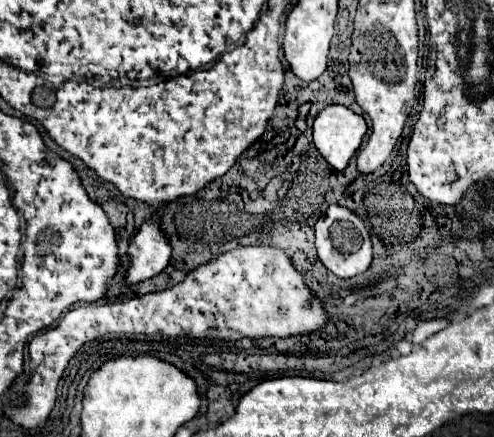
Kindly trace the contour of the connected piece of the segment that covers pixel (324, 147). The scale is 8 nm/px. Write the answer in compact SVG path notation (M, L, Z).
M326 106L314 120L314 146L336 170L344 170L360 148L366 120L346 106Z

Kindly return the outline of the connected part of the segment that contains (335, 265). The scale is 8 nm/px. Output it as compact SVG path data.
M328 206L326 214L316 220L314 232L316 232L318 258L330 272L334 272L340 278L352 278L368 270L372 262L370 234L366 230L366 224L354 212L342 206Z

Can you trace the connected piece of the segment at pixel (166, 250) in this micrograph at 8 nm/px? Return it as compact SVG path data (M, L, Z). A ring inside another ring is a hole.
M148 220L128 246L130 266L124 274L124 284L132 286L160 274L168 266L170 254L172 248L160 232L160 226Z

